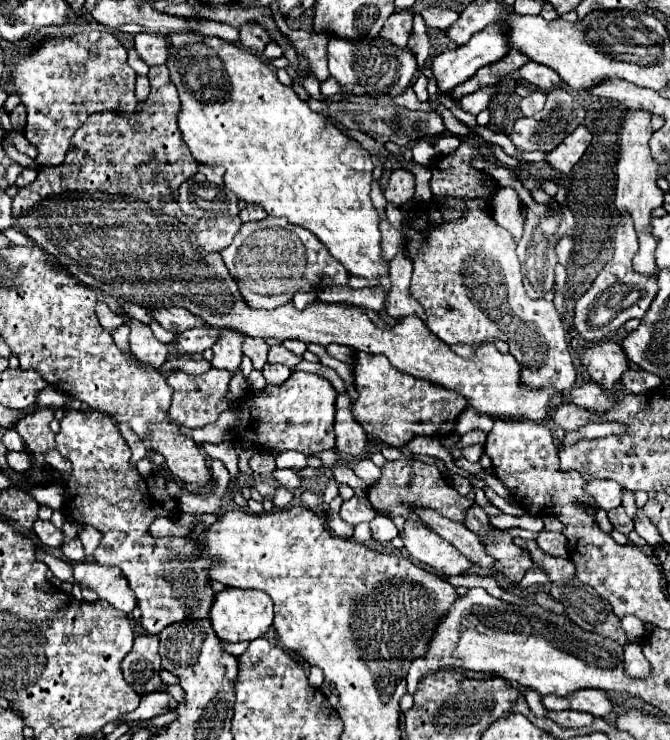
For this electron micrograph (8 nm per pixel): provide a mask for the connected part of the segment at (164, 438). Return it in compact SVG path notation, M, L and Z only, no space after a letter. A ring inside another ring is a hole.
M171 422L155 424L155 428L151 428L151 440L139 440L139 436L135 436L135 432L131 432L131 428L127 428L127 424L119 424L119 430L121 430L123 438L127 440L127 444L133 452L131 464L137 464L141 458L145 458L145 450L155 450L155 452L161 452L165 456L165 462L167 462L171 474L175 478L179 478L183 484L197 484L201 490L211 490L213 488L215 480L213 480L211 468L205 462L203 452L199 450L199 446L191 438L177 434L179 432L177 424L171 424Z

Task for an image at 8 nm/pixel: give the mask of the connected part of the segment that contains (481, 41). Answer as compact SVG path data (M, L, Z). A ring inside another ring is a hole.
M487 26L483 32L477 32L465 46L437 54L429 68L435 76L437 88L441 92L449 92L457 84L469 80L481 66L497 62L507 52L509 44L503 40L503 32L499 32L499 28Z

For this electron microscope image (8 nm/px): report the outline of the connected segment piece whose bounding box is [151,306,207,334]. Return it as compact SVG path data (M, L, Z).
M171 306L171 308L163 308L163 310L151 310L151 316L169 332L185 332L191 328L207 328L207 324L203 324L203 320L199 320L199 316L193 316L191 312L187 312L187 308L179 308L179 306Z

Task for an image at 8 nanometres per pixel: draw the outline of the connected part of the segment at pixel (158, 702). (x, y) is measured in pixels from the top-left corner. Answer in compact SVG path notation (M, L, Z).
M165 692L145 694L145 696L141 696L141 702L139 702L137 710L133 710L127 716L123 716L119 720L119 724L121 722L127 722L127 720L147 720L147 718L155 718L159 714L167 714L167 712L175 710L177 704L179 702L171 694L165 694Z

